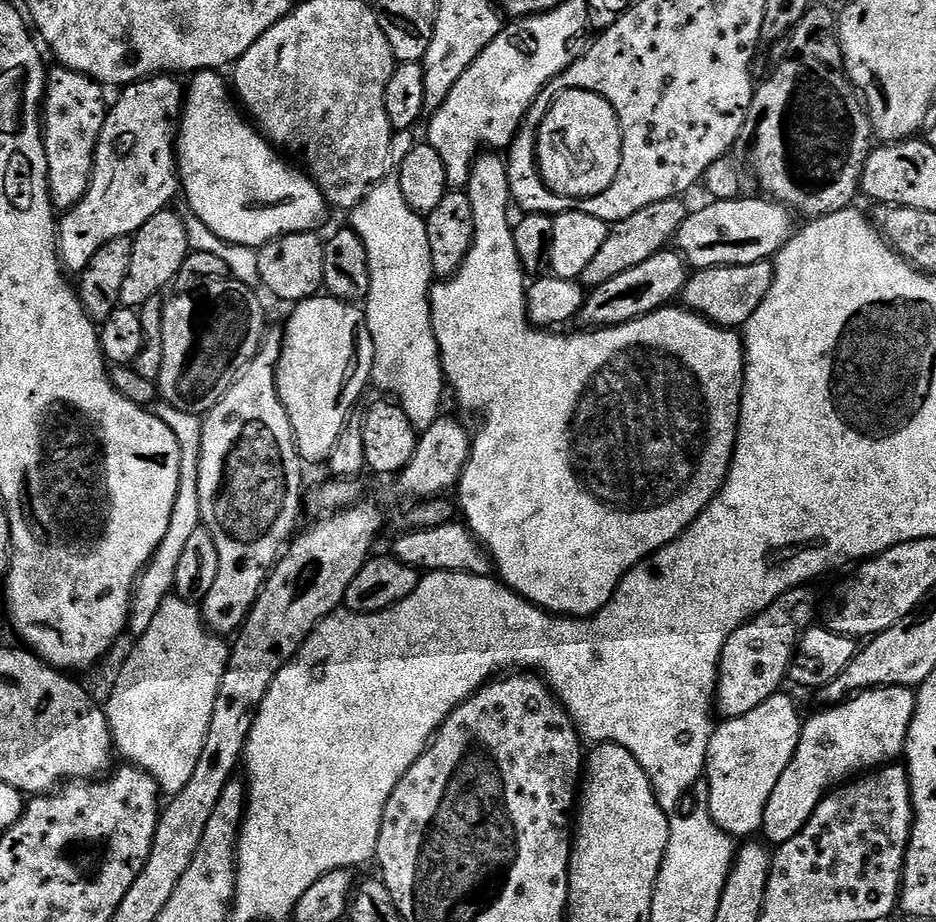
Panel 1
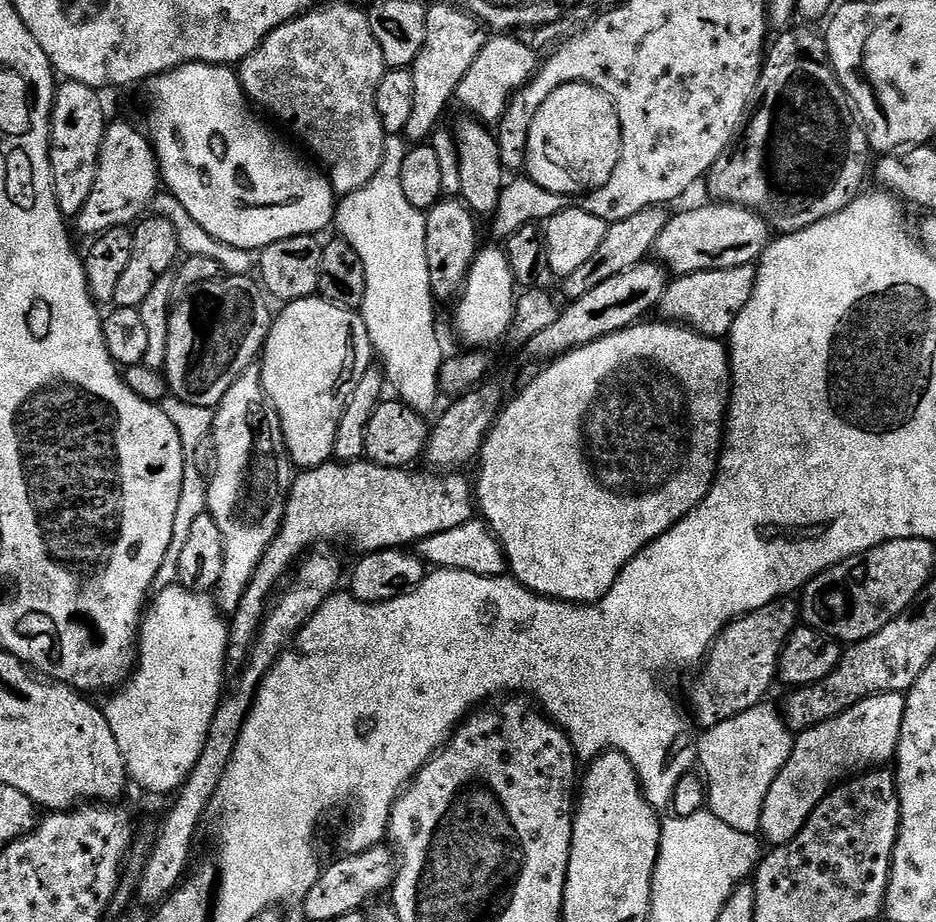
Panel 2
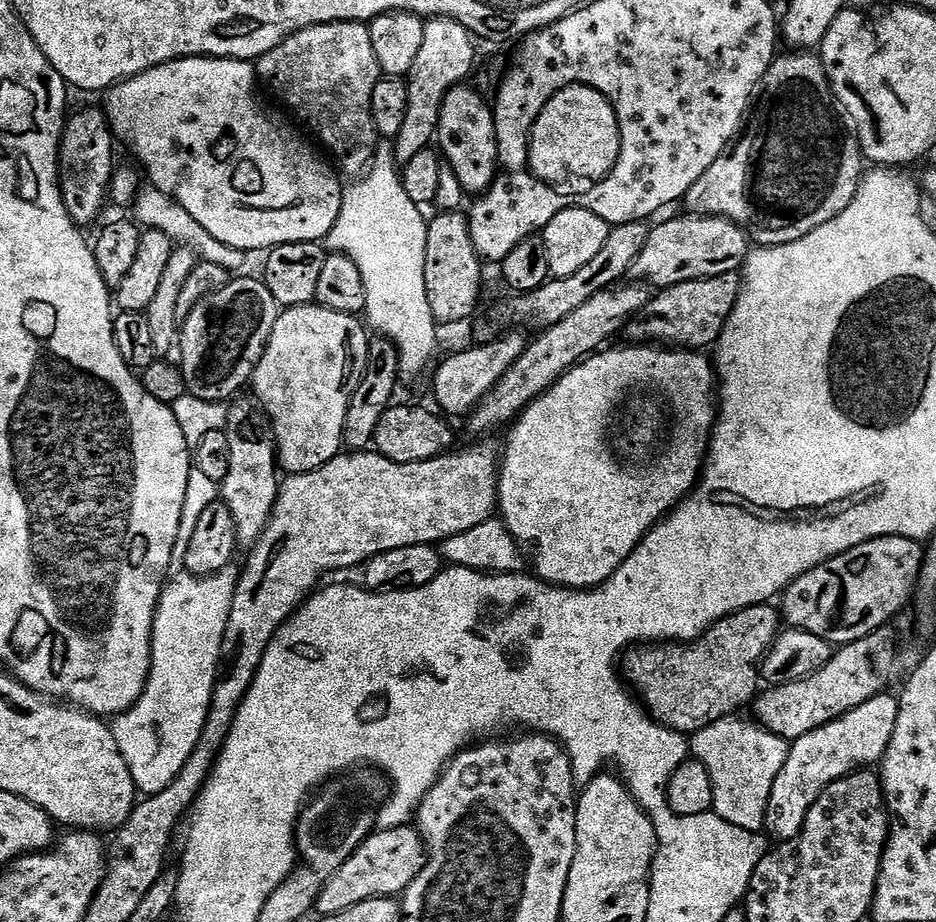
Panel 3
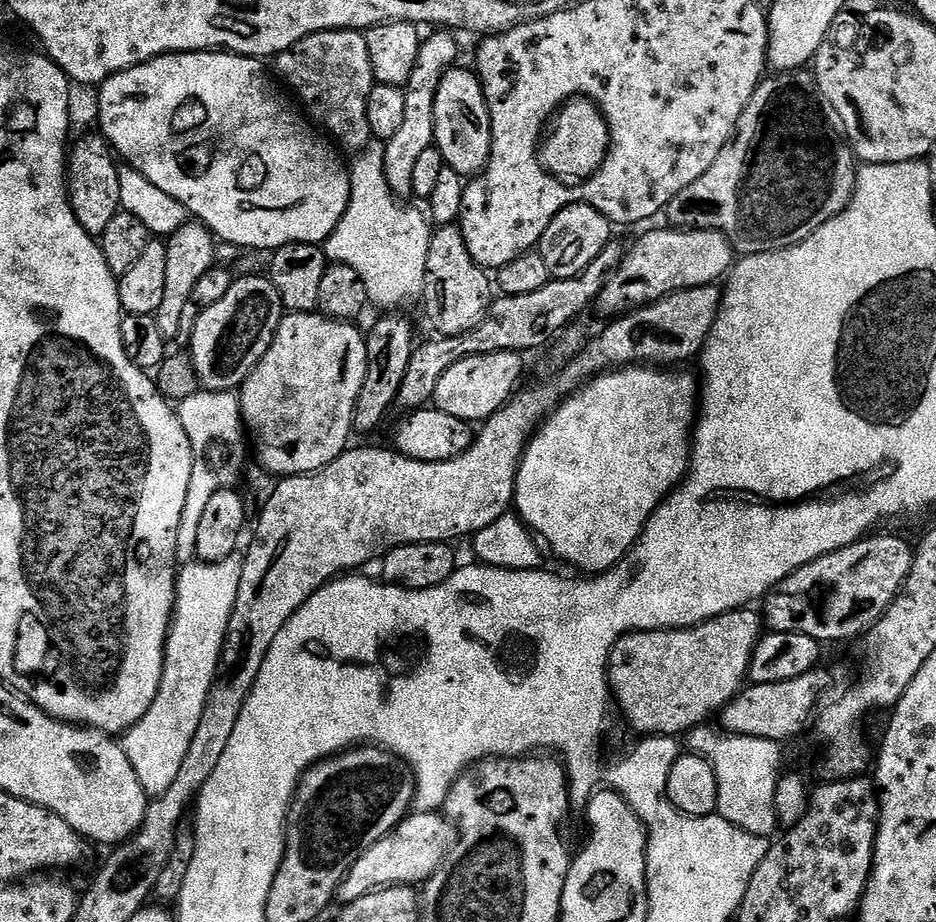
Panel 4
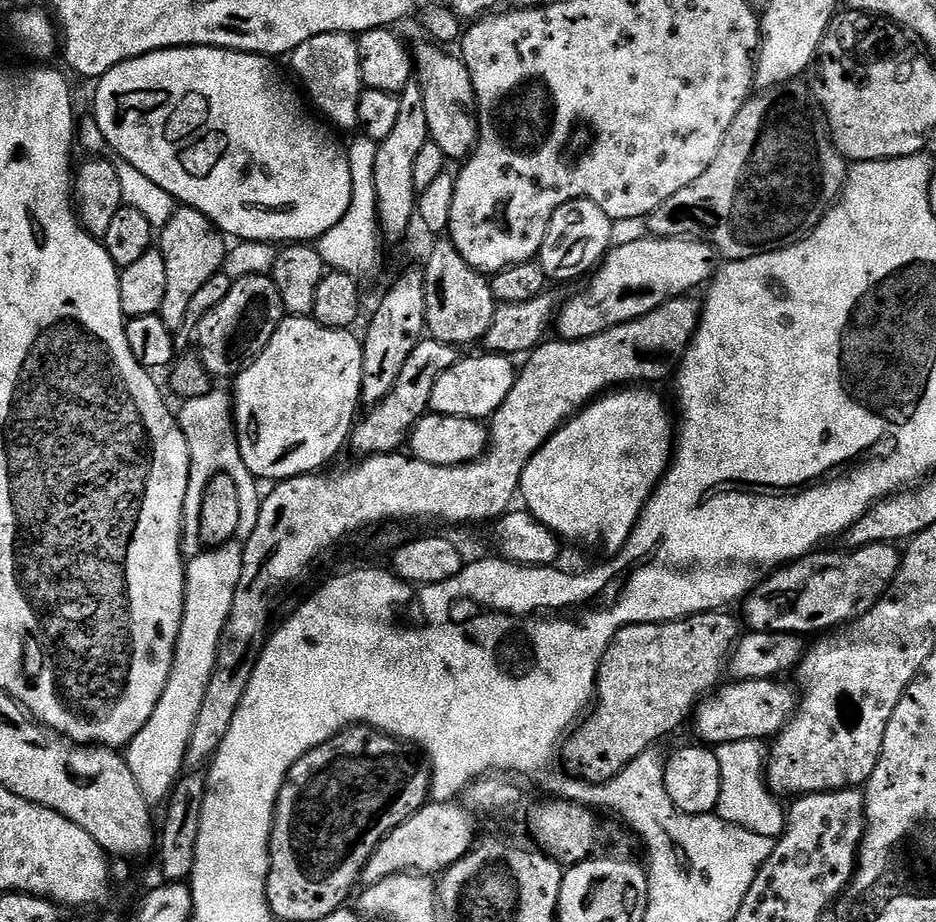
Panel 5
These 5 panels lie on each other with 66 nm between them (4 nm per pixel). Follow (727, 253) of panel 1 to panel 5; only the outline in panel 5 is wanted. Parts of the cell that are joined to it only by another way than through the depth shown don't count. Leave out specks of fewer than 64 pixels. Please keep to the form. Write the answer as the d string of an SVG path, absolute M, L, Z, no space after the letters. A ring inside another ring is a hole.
M651 234L645 235L645 240L628 240L625 244L617 243L615 247L609 251L608 255L604 257L602 263L587 277L585 286L581 292L573 294L569 300L565 299L558 309L558 315L554 321L554 328L561 340L581 340L582 338L590 338L594 334L602 334L606 330L610 330L614 326L618 326L622 322L630 322L634 318L642 318L642 314L650 314L650 310L654 310L658 306L662 306L662 302L673 300L676 296L688 296L695 288L703 289L705 285L711 281L712 277L716 275L718 267L718 253L711 244L704 240L689 240L683 236L654 236Z

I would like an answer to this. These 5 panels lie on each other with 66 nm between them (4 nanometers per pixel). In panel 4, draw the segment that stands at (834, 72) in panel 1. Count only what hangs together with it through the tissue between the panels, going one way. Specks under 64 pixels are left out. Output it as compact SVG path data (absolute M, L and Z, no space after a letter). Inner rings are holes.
M808 70L776 72L761 80L760 85L754 90L746 110L740 115L740 120L736 124L735 136L729 140L727 146L722 150L722 154L718 154L718 158L714 158L714 166L710 166L710 170L706 170L706 174L702 174L702 178L698 178L698 182L690 182L690 186L686 186L686 190L682 190L682 194L678 194L678 198L674 198L668 203L667 223L674 228L701 228L711 232L720 232L730 242L733 253L739 254L741 257L763 252L777 252L802 243L806 238L810 238L810 234L814 234L814 230L818 230L818 226L830 222L830 218L834 218L839 212L846 210L856 189L857 171L856 154L852 151L852 146L841 129L838 110L834 110L834 106L830 106L830 102L826 102L815 75Z

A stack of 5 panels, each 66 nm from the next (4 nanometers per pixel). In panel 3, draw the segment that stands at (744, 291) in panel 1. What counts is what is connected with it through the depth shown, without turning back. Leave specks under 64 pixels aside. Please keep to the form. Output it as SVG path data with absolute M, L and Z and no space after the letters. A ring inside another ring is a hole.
M739 271L727 272L714 278L702 278L694 282L678 282L678 286L661 288L649 299L645 308L628 321L626 333L634 344L663 342L693 350L708 350L720 339L722 330L730 318L730 310L740 293Z

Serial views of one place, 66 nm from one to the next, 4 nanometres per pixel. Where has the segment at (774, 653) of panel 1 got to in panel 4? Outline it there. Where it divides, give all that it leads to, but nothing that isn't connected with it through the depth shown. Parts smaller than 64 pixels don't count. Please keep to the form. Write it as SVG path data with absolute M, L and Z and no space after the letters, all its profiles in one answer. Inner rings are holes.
M755 607L735 608L692 628L659 628L653 632L628 632L608 654L608 686L615 707L636 734L683 737L724 709L745 687L750 676L752 651L762 635L762 616Z

